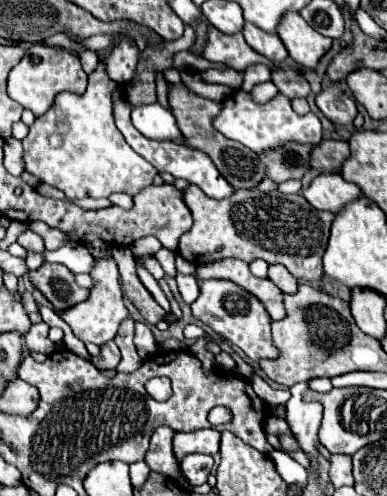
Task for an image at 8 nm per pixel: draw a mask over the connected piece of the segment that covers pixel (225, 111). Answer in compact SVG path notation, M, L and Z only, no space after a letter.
M238 90L224 100L222 112L214 118L214 128L218 132L222 132L226 138L244 144L252 152L270 150L270 148L282 146L284 142L290 142L290 140L302 142L302 144L318 144L322 140L322 124L320 124L318 116L314 116L312 112L308 112L306 116L298 116L292 110L290 100L282 94L278 94L268 104L256 104L256 102L252 102L248 92Z

